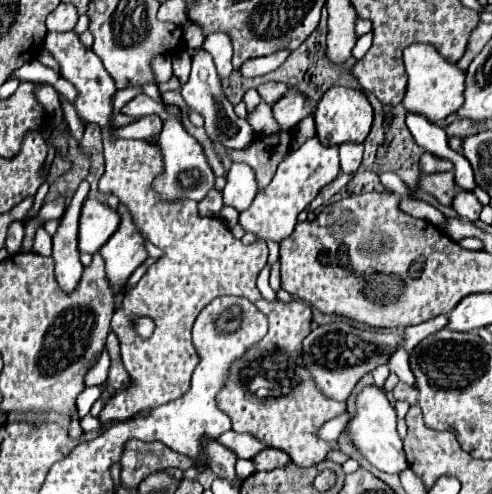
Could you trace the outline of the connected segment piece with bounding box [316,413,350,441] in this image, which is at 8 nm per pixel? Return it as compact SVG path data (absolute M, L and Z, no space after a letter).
M342 413L330 421L326 421L318 431L316 431L316 437L322 439L322 441L336 441L344 429L344 425L348 423L348 413Z

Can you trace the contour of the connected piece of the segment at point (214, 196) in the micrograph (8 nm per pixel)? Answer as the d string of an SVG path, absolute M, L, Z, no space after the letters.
M215 187L198 203L198 209L206 217L218 217L218 211L222 209L222 191Z

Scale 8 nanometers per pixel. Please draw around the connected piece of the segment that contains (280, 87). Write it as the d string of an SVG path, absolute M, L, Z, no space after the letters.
M266 81L266 83L262 83L262 85L258 85L258 93L260 93L260 97L268 103L268 105L272 105L274 101L278 101L280 97L282 97L282 93L286 93L286 85L284 83L276 83L276 81Z

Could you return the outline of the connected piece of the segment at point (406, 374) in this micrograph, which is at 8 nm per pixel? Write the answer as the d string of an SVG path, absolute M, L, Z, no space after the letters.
M398 347L392 355L390 355L390 361L388 361L388 367L390 371L394 371L400 381L408 383L408 385L414 385L414 375L410 371L410 365L408 365L408 351L404 351L402 347Z

